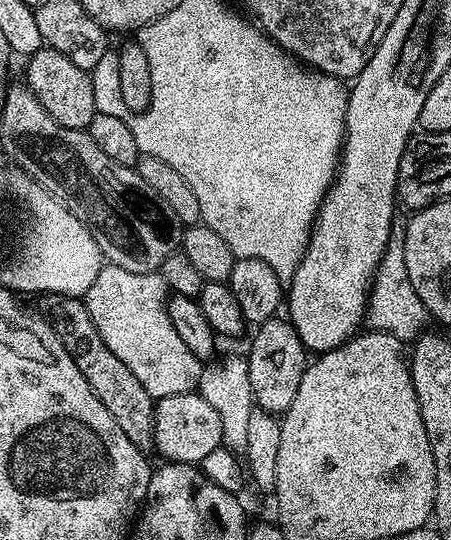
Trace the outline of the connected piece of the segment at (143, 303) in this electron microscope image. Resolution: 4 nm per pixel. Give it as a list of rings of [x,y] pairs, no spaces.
[[[103,265],[96,280],[92,280],[92,288],[88,288],[84,295],[88,316],[92,316],[92,324],[96,324],[100,340],[104,340],[104,344],[112,348],[112,353],[128,364],[132,376],[144,384],[155,400],[189,394],[192,390],[192,359],[188,348],[184,340],[176,336],[172,320],[168,320],[163,295],[154,294],[150,286],[138,286],[138,282],[137,277],[119,266]]]

